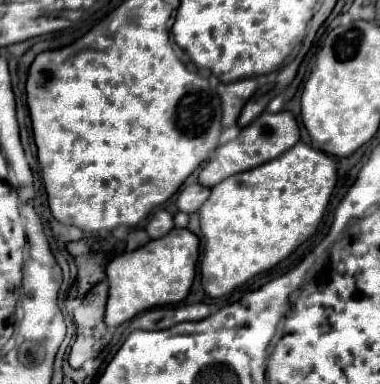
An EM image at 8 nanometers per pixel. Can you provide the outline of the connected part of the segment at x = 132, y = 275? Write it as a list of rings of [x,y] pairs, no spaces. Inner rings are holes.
[[[174,228],[160,240],[150,240],[146,246],[116,256],[106,266],[106,280],[110,286],[106,304],[106,324],[120,326],[132,320],[136,314],[182,302],[190,294],[190,286],[196,278],[196,264],[200,256],[200,240],[186,228]]]

